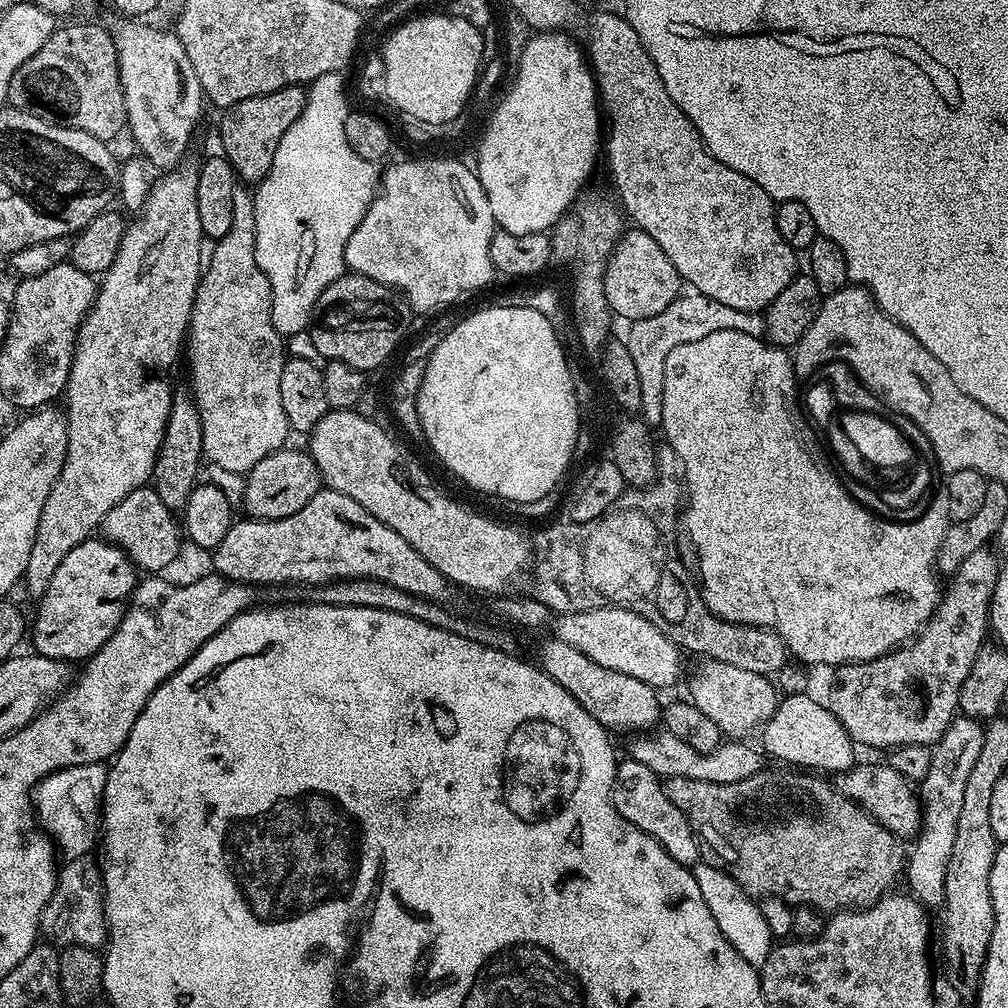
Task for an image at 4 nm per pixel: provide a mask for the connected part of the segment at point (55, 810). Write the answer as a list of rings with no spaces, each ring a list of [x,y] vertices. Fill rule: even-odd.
[[[103,763],[83,764],[51,772],[34,793],[34,811],[39,827],[50,837],[65,861],[88,856],[102,832],[102,805],[108,768]]]

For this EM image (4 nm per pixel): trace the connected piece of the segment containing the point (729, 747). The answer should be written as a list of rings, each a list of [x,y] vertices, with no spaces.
[[[657,731],[655,734],[636,734],[631,737],[627,755],[633,760],[642,762],[642,766],[650,766],[654,774],[661,778],[694,778],[698,782],[742,782],[751,776],[757,776],[765,767],[765,757],[748,745],[748,742],[721,742],[709,752],[694,750],[688,742],[682,742],[673,732]]]

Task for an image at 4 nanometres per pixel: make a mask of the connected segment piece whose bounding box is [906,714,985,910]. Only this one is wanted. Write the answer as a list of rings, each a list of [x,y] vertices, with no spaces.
[[[963,714],[955,716],[943,738],[932,748],[930,770],[918,784],[922,819],[915,837],[916,845],[906,856],[906,880],[908,876],[907,891],[928,910],[939,909],[944,903],[946,866],[950,862],[950,852],[954,850],[954,833],[958,830],[958,813],[966,791],[966,778],[970,778],[970,770],[974,762],[978,762],[984,730],[985,725],[981,721]]]

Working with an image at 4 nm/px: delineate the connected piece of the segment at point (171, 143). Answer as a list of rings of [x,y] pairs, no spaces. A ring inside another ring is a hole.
[[[148,22],[124,23],[128,24],[114,28],[114,39],[128,115],[127,131],[132,131],[132,140],[140,147],[139,155],[153,169],[175,169],[185,159],[192,131],[199,126],[200,115],[206,109],[204,91],[190,58],[186,58],[186,46],[182,46],[175,31],[163,32],[144,24]]]

